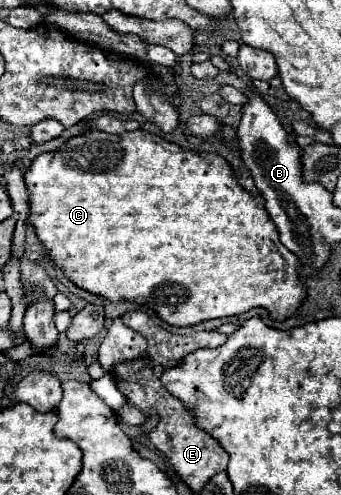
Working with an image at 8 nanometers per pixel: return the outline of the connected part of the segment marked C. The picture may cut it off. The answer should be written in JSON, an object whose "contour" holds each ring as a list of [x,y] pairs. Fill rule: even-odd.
{"contour":[[[88,131],[84,135],[68,139],[66,145],[60,147],[58,151],[38,155],[34,159],[34,163],[30,165],[28,173],[24,175],[24,181],[26,181],[28,195],[30,195],[28,223],[34,225],[38,239],[50,251],[52,259],[64,269],[66,277],[90,293],[102,295],[110,301],[128,299],[128,301],[136,301],[138,305],[148,305],[166,323],[170,323],[174,327],[198,325],[206,319],[232,317],[232,315],[246,313],[254,307],[264,307],[270,311],[270,317],[274,321],[284,321],[284,319],[292,317],[308,297],[308,291],[306,291],[306,287],[300,279],[300,271],[298,271],[300,259],[282,245],[280,233],[264,209],[264,199],[260,195],[248,193],[238,183],[228,161],[224,161],[224,157],[220,157],[218,153],[196,153],[190,149],[182,149],[176,143],[170,143],[148,131],[132,131],[132,133],[122,133],[122,135],[112,135],[112,133],[104,133],[104,131]]]}

